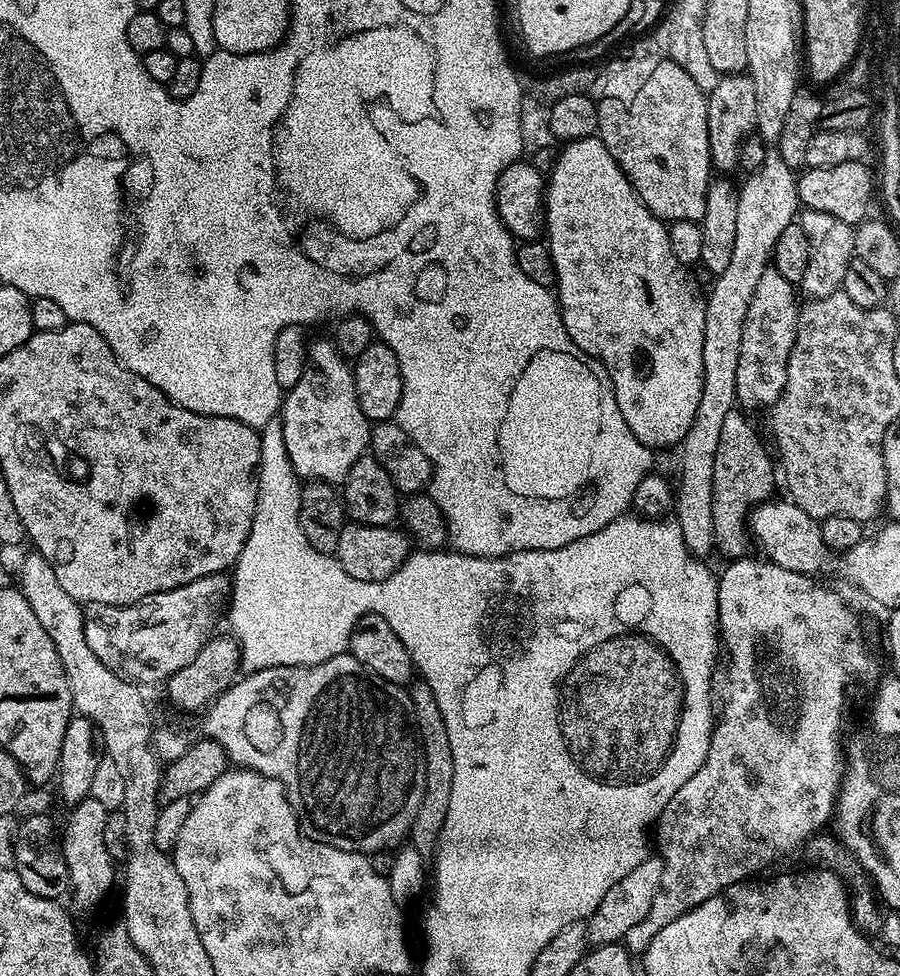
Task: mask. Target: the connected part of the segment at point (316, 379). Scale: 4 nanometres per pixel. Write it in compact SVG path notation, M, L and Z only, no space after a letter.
M313 339L309 343L308 364L302 378L298 378L296 385L287 389L278 419L282 426L282 438L286 442L286 454L290 454L290 462L301 481L339 485L346 474L350 474L350 466L354 466L354 462L358 462L358 458L369 451L372 439L370 421L366 414L362 414L362 406L358 406L349 361L336 349L331 339Z

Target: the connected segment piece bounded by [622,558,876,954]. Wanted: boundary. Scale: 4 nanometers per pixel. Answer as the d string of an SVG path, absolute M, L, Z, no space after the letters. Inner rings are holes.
M736 558L723 573L718 576L718 622L720 623L720 639L723 651L728 652L728 669L724 672L724 681L718 684L718 715L712 726L710 750L706 754L706 762L684 785L678 786L678 794L666 802L659 820L654 825L654 848L664 864L660 878L660 889L654 894L654 902L650 902L650 912L630 930L626 930L623 945L633 954L642 954L650 946L654 934L662 930L674 918L686 914L694 906L706 902L706 898L714 898L725 892L730 886L747 881L755 872L771 866L775 860L788 856L791 852L799 853L807 839L829 827L836 811L836 797L840 795L840 781L846 767L842 759L842 740L840 744L840 727L844 724L844 703L848 700L848 687L852 684L852 676L860 680L868 680L876 672L876 660L864 641L864 632L860 629L860 620L848 609L848 604L836 592L815 584L813 577L794 570L786 570L782 566L767 559Z

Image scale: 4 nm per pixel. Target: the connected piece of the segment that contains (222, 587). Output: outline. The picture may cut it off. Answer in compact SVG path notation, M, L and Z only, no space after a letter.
M215 572L214 574L206 574L194 582L186 582L186 586L178 586L174 590L150 594L139 600L137 604L121 606L90 602L83 605L86 643L90 645L90 650L94 650L94 654L98 654L98 658L105 666L114 670L114 674L133 682L141 682L140 680L164 682L175 672L182 670L182 666L186 666L186 662L190 662L190 658L194 658L198 654L198 650L202 650L204 643L212 639L217 631L216 619L219 616L221 619L231 595L232 582L229 573Z

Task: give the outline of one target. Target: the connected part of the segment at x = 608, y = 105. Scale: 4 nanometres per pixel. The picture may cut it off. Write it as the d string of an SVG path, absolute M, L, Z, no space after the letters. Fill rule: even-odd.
M663 58L632 101L602 98L596 105L601 142L640 195L640 201L662 221L699 222L706 214L706 194L714 172L707 102L706 93L686 70Z

